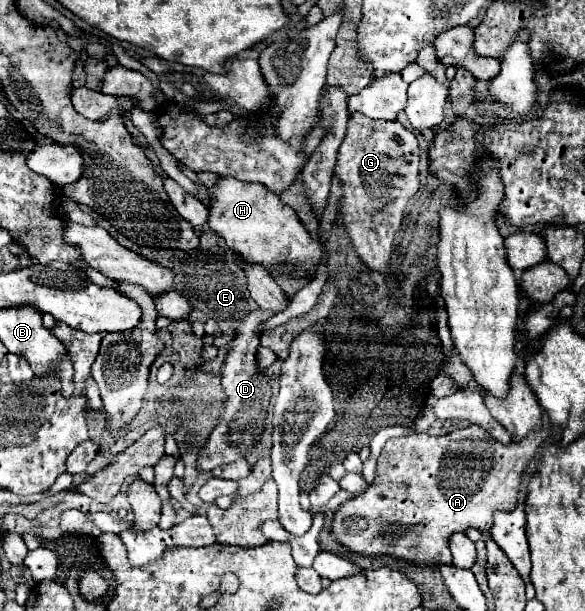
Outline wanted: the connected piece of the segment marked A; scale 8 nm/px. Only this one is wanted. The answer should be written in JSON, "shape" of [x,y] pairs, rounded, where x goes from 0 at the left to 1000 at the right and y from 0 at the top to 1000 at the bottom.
{"shape":[[[802,696],[757,715],[713,709],[682,718],[665,718],[644,751],[641,784],[634,797],[621,810],[593,817],[569,840],[566,876],[569,882],[583,885],[586,895],[593,895],[597,902],[624,912],[672,908],[713,928],[754,928],[757,921],[774,925],[768,879],[774,872],[795,872],[805,863],[832,869],[839,866],[843,843],[850,836],[867,840],[884,830],[887,794],[897,774],[884,761],[904,761],[904,755],[915,748],[935,712],[938,705],[925,702],[904,709],[891,725],[856,728],[829,702]]]}

